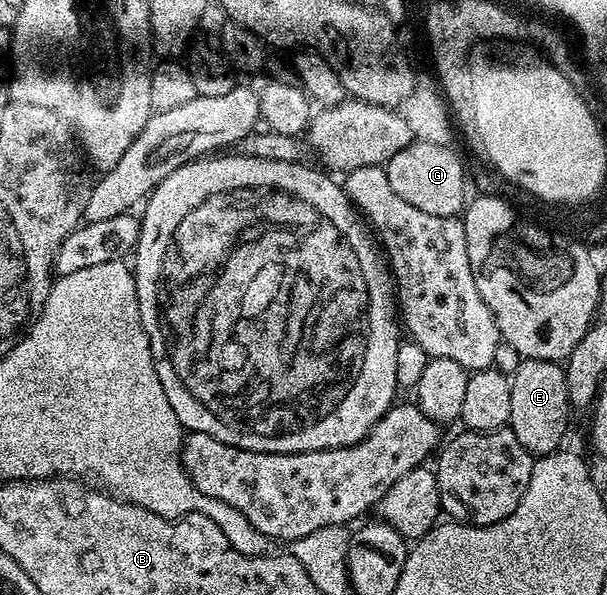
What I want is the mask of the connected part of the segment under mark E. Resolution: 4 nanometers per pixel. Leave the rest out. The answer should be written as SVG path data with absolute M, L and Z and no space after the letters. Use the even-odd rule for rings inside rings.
M520 359L517 370L510 377L511 393L509 394L509 427L525 450L536 457L548 456L556 451L567 432L567 415L573 412L569 390L565 386L564 365L554 360L525 360Z

